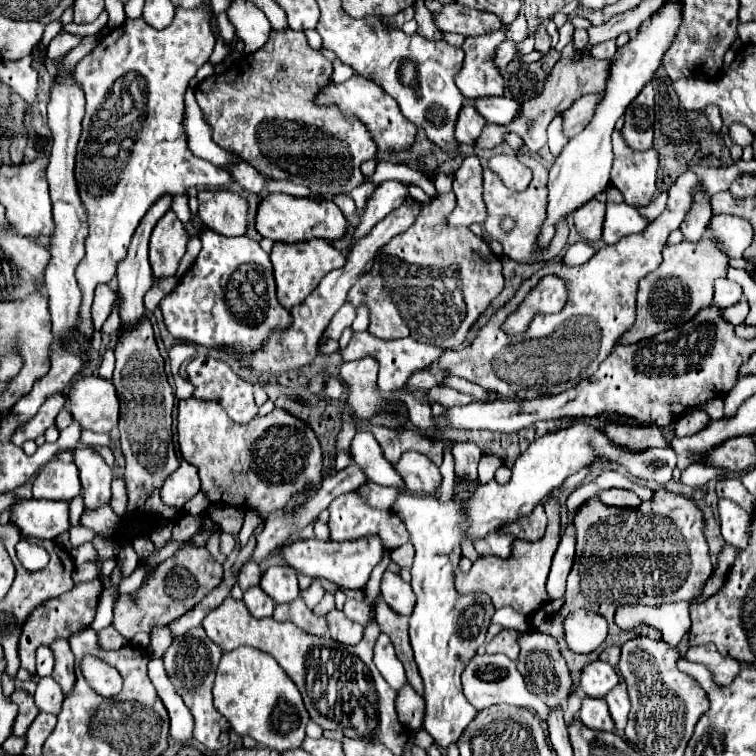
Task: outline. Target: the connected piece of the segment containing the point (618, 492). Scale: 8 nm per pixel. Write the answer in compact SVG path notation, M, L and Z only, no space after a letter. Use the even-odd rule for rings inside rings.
M608 488L606 492L600 492L600 500L610 506L620 506L620 508L634 508L640 504L638 496L634 492L624 490L624 488Z

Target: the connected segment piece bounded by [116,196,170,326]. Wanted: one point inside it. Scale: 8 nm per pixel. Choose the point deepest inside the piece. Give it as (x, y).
(134, 275)

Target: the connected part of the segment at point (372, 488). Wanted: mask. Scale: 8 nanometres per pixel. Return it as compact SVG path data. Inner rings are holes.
M366 482L364 488L360 488L358 492L360 492L360 496L366 496L366 504L374 504L374 508L378 508L378 510L388 510L398 494L396 488L378 486L374 482Z

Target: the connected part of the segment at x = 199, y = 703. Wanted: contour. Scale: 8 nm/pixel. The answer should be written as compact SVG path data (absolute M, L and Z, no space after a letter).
M202 626L192 628L184 636L174 638L170 648L162 656L164 668L170 676L170 682L174 684L174 690L182 696L182 700L186 702L186 706L190 708L196 720L194 738L200 744L204 744L208 750L220 750L228 746L228 732L230 732L228 720L214 708L212 702L212 688L214 688L214 678L216 678L216 668L220 658L222 658L222 650L206 636Z

